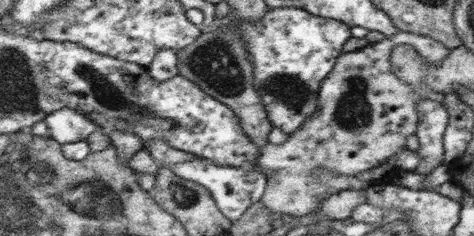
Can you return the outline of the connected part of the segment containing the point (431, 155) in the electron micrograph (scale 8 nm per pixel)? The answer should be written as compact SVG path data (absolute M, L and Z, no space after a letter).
M426 99L416 105L419 119L417 133L420 140L416 150L420 163L416 173L428 175L433 168L443 163L443 138L449 121L449 113L443 103Z

